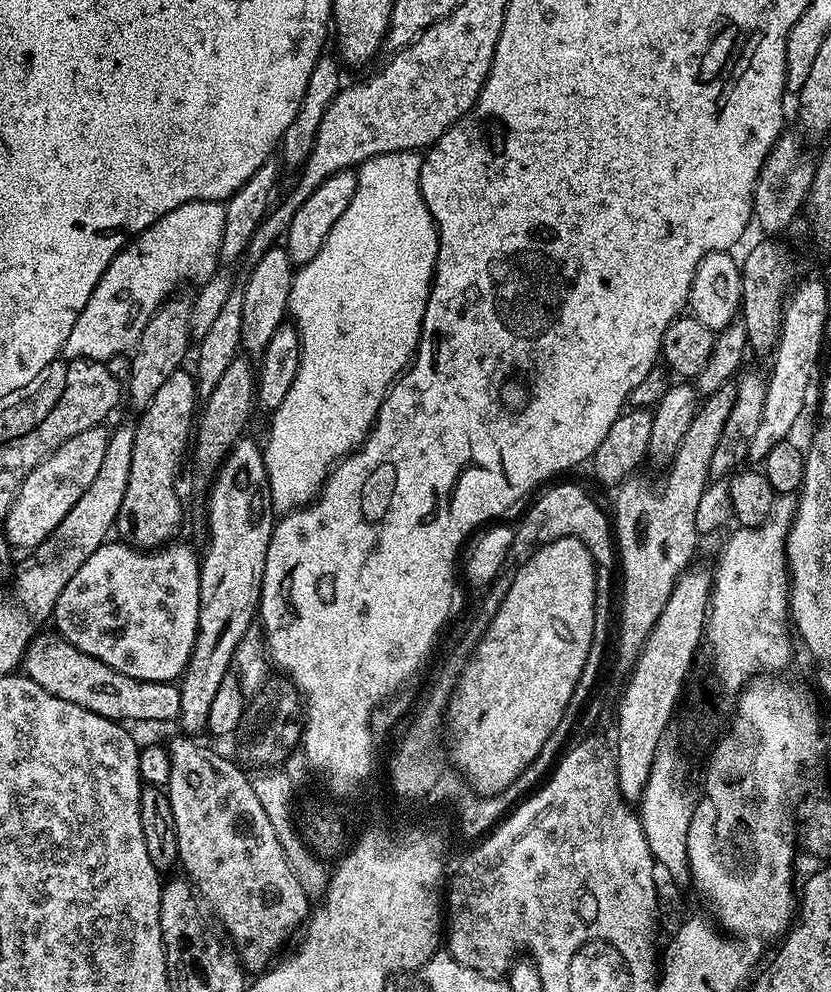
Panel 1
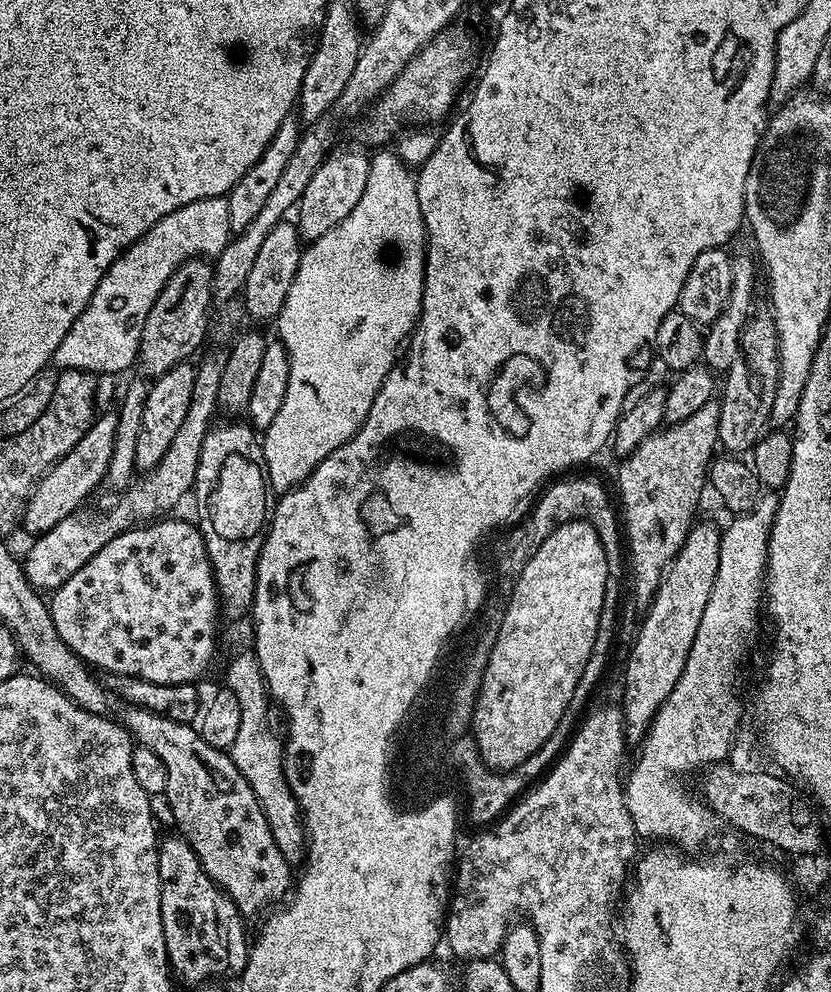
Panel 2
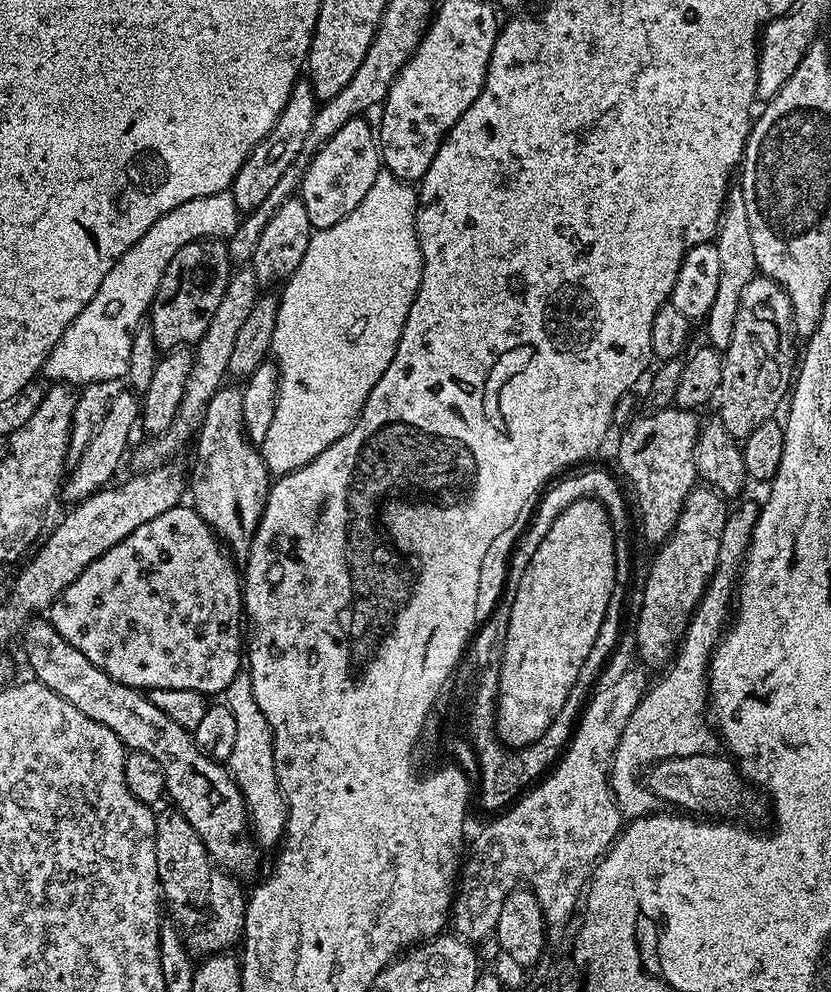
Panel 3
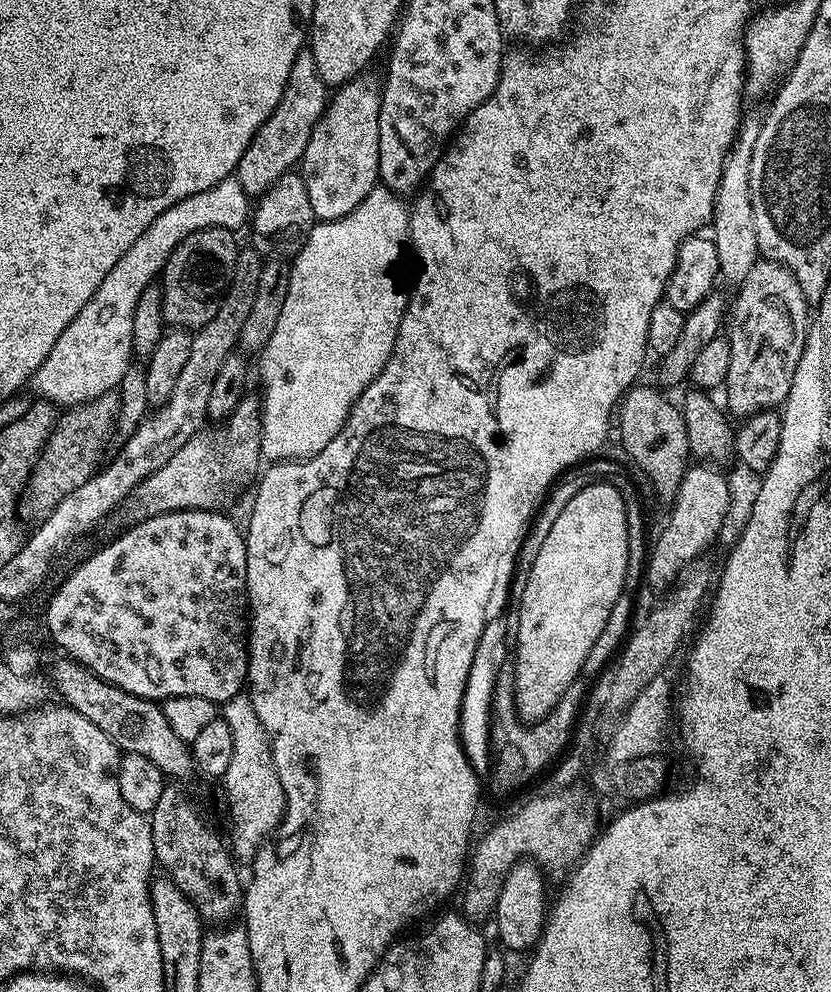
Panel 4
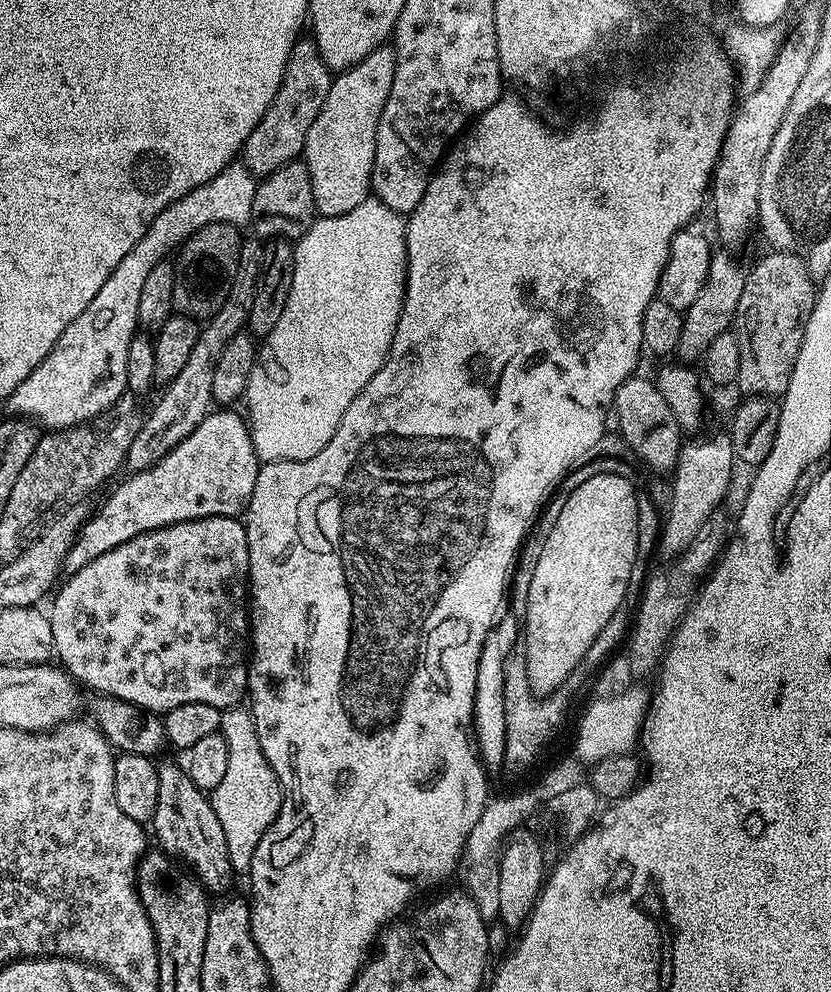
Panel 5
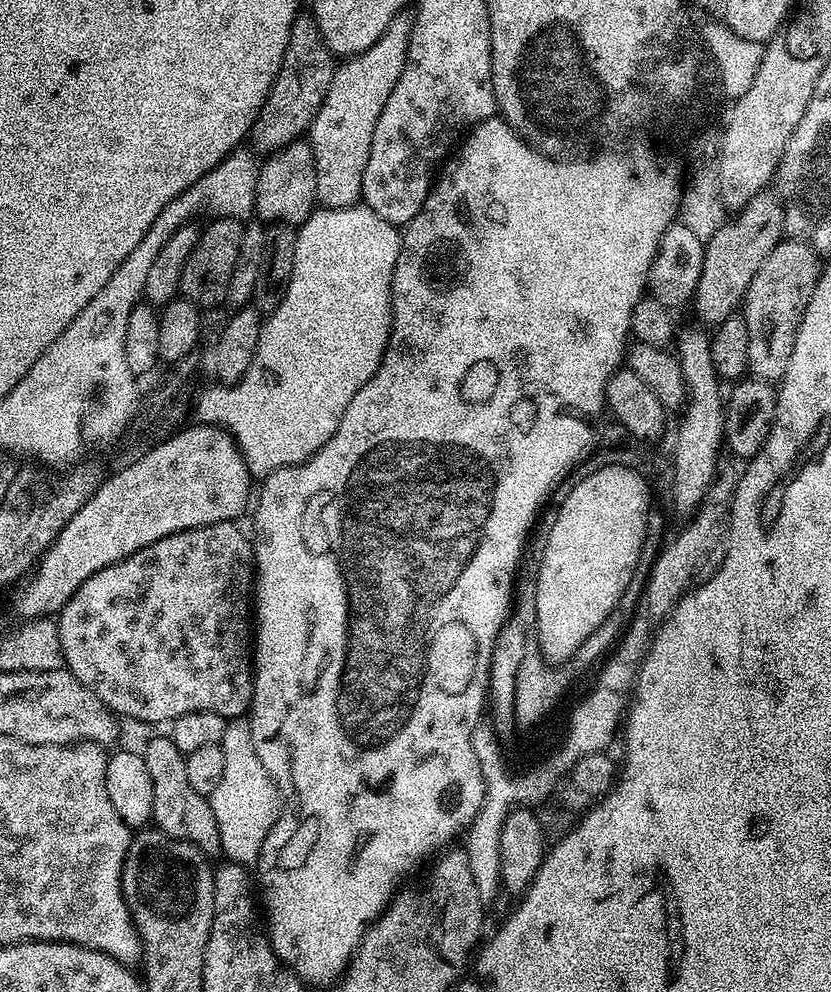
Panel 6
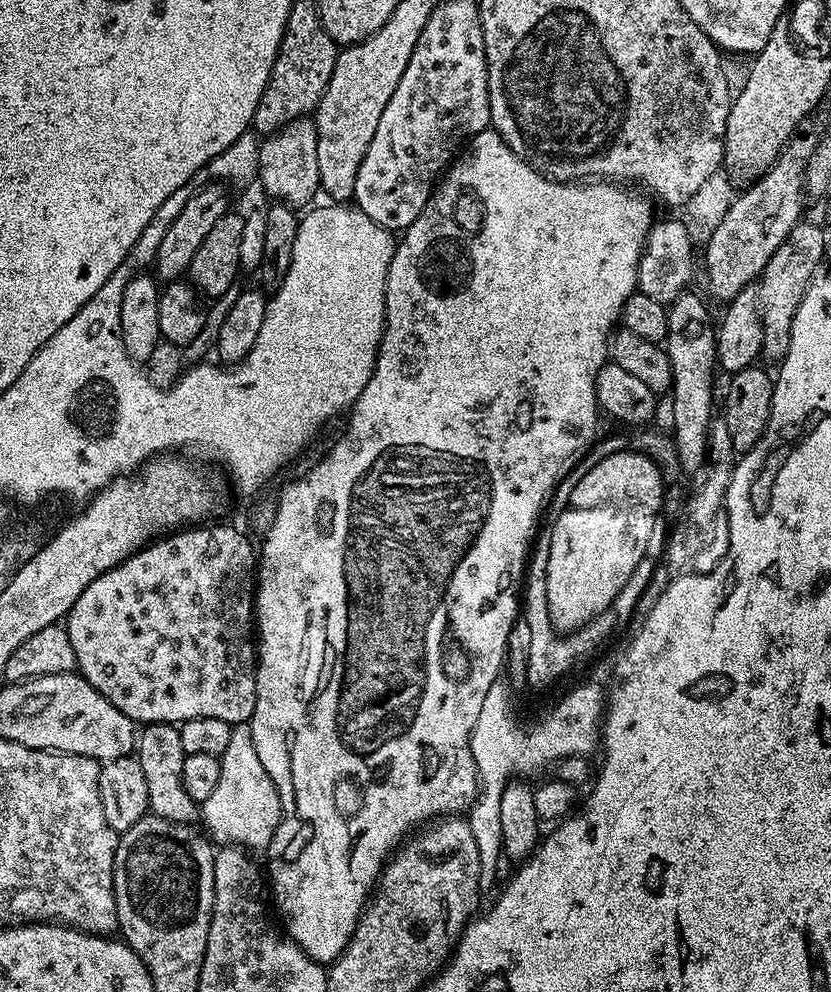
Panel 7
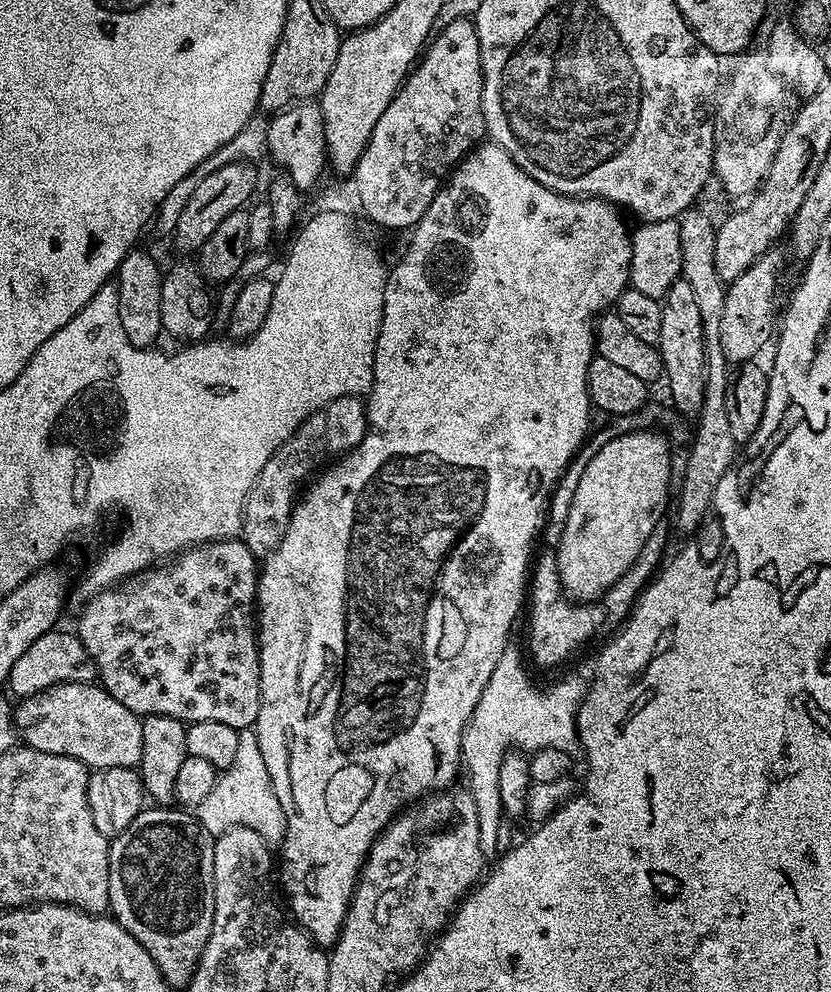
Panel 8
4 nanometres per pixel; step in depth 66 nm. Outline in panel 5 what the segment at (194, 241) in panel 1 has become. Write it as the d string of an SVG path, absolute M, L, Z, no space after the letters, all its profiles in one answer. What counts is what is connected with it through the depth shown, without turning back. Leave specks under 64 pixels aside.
M233 162L222 169L217 176L210 178L210 182L206 182L202 186L190 190L190 194L182 194L182 198L170 202L170 206L166 206L166 210L162 210L162 214L158 214L158 218L154 218L154 222L150 222L146 234L142 234L142 238L138 238L138 242L130 250L130 254L126 254L126 258L122 258L122 262L118 262L118 266L114 266L110 278L106 278L106 282L102 282L102 290L98 290L98 294L94 294L90 306L86 306L86 310L82 310L82 314L78 314L78 318L74 318L74 322L70 322L70 326L66 326L66 330L62 330L62 338L58 338L58 342L54 342L54 350L50 350L50 354L46 354L46 358L42 358L42 362L36 369L16 387L14 394L6 402L6 408L9 408L17 417L27 418L40 426L45 424L45 429L59 430L74 428L77 424L87 424L121 403L123 396L120 395L125 395L128 386L126 350L128 341L134 335L132 324L137 323L136 299L138 294L142 294L142 285L146 283L150 270L154 270L154 266L158 266L158 262L165 259L173 250L179 249L180 245L202 226L207 224L239 225L241 223L240 188L246 187L248 180L250 181L248 167L242 162Z

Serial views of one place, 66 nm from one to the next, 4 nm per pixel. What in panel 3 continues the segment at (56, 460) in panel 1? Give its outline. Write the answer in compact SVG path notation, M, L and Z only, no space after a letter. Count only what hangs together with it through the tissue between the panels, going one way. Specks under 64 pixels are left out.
M121 390L113 395L106 411L101 415L96 430L93 432L86 450L75 461L72 468L72 477L65 479L62 484L62 496L71 502L79 502L101 491L105 486L111 485L120 468L120 463L125 463L126 453L129 451L128 439L132 436L132 427L137 427L142 416L142 404L137 393L131 390Z

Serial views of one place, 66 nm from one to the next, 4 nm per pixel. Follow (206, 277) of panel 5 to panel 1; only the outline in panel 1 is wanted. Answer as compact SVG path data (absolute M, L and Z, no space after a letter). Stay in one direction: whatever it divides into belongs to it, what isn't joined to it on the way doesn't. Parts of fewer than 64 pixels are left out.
M173 295L160 305L150 322L146 322L140 340L131 353L132 373L128 376L128 384L126 380L126 400L129 400L136 410L150 406L154 394L158 394L159 388L168 381L170 374L185 367L184 359L188 356L188 347L193 347L190 328L193 301L180 295Z

